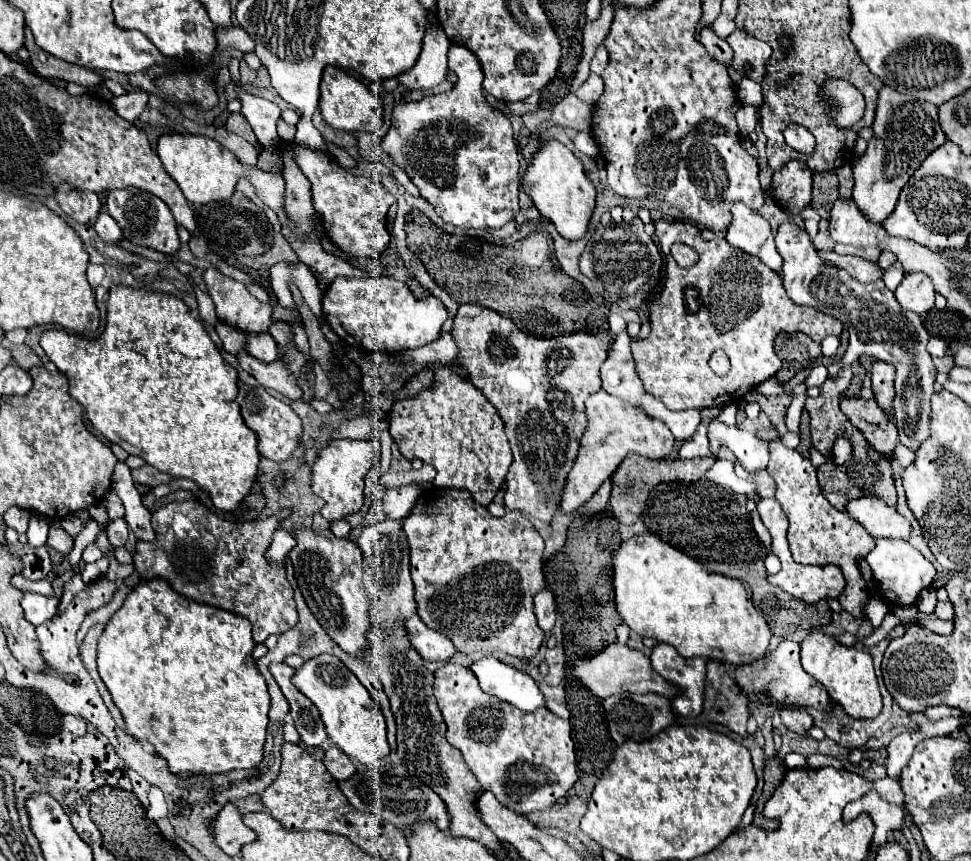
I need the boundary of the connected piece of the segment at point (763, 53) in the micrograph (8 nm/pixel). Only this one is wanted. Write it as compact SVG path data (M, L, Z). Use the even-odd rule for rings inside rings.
M735 28L731 36L727 36L727 42L733 48L733 62L731 66L737 72L743 72L747 78L761 82L765 76L765 62L771 56L771 46L767 42L761 42L747 34L741 28Z

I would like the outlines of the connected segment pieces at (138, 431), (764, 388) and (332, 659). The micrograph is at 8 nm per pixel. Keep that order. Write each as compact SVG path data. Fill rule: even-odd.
M113 284L109 290L109 302L107 302L107 324L105 330L99 338L95 340L87 340L87 338L77 338L73 334L67 334L63 330L47 330L41 336L41 348L45 350L45 354L49 356L49 360L65 372L67 380L69 380L69 394L83 406L87 420L91 422L91 426L103 434L111 444L119 444L121 448L125 448L129 454L141 456L147 464L155 466L161 472L167 472L171 476L179 476L179 478L189 478L193 480L197 486L201 486L205 492L209 492L213 504L221 510L237 510L239 504L243 502L243 498L251 492L251 486L255 482L257 476L257 468L259 468L259 452L257 452L257 434L245 426L241 412L239 412L239 404L235 404L235 396L237 396L237 372L235 368L231 368L223 356L219 354L215 342L209 338L209 334L205 332L203 324L191 316L189 308L175 296L163 296L159 292L143 292L143 290L135 290L135 288L127 288L121 284Z
M775 377L762 382L757 388L766 396L784 396L784 388L782 386L782 383L779 382L779 380L777 380Z
M321 654L309 658L301 668L295 670L293 684L317 706L331 742L337 744L351 760L365 766L373 766L389 756L383 714L379 712L367 688L337 656Z

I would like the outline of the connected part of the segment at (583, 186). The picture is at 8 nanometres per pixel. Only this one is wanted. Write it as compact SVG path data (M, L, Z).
M551 140L541 146L541 150L533 156L533 162L527 166L523 176L523 188L531 196L539 214L555 224L557 232L569 240L581 240L587 232L591 214L595 210L595 186L587 178L583 170L583 162L561 142Z

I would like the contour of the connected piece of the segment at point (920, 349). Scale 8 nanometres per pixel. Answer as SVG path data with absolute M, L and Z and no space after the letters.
M785 222L779 226L775 234L775 244L783 258L781 280L787 296L795 304L823 310L831 316L837 316L839 320L843 318L845 326L849 328L851 340L843 360L829 365L829 374L836 376L841 369L850 366L863 354L893 364L896 368L896 396L893 402L892 422L899 430L901 444L905 444L911 450L919 448L919 444L929 436L929 400L933 394L933 382L937 374L931 356L925 350L929 332L925 330L921 318L915 312L903 310L895 300L893 292L883 284L883 280L873 284L859 284L847 272L823 264L809 240L809 234L801 230L795 222Z

